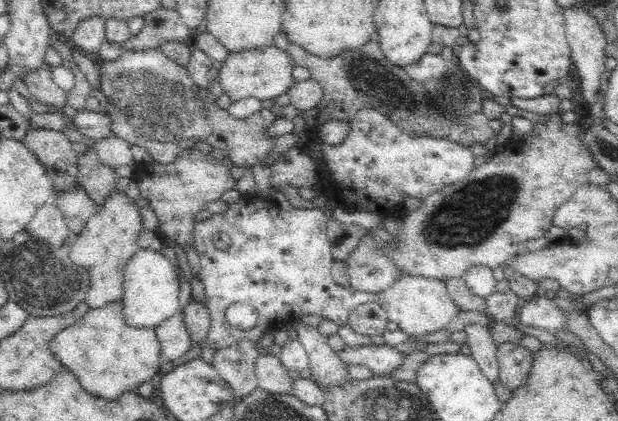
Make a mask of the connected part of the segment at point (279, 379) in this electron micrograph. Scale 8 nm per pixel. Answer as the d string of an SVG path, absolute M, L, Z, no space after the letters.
M269 350L257 357L254 372L258 386L267 393L293 394L294 375Z

